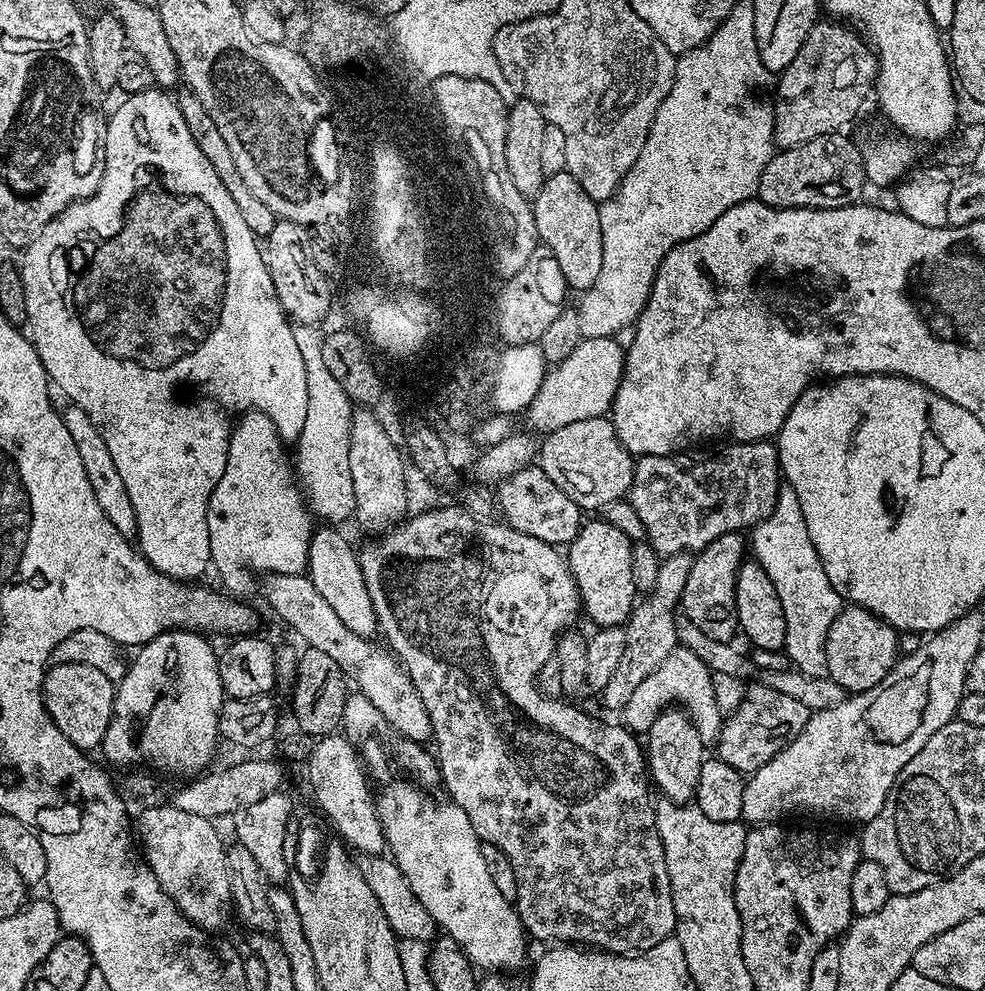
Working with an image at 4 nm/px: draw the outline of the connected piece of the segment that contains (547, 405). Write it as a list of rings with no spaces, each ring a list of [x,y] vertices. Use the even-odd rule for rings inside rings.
[[[603,336],[602,338],[583,337],[581,342],[566,356],[562,363],[553,365],[543,378],[539,386],[538,394],[530,401],[528,413],[530,412],[530,424],[532,427],[542,430],[541,432],[552,432],[561,429],[571,422],[605,415],[612,406],[614,394],[621,382],[624,373],[625,347],[617,343],[615,337]]]

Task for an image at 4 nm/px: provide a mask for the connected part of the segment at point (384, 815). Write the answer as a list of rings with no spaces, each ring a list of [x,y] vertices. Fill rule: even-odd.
[[[407,783],[388,784],[375,797],[376,813],[391,859],[396,861],[437,929],[454,938],[473,969],[488,968],[484,970],[496,974],[504,970],[500,968],[518,967],[524,960],[524,924],[513,901],[498,894],[486,858],[482,858],[482,841],[474,826],[470,826],[466,810],[447,798],[435,800],[424,793],[427,791],[423,787]]]

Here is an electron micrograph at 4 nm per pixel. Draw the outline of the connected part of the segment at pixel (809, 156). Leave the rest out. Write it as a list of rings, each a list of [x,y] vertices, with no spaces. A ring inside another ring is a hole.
[[[831,132],[793,148],[779,149],[758,178],[756,196],[771,208],[841,208],[857,203],[866,189],[864,163],[860,144],[844,135],[848,134]]]

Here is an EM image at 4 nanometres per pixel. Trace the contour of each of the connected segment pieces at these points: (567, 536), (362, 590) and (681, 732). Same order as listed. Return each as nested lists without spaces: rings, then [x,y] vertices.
[[[538,466],[520,468],[499,481],[494,488],[499,515],[503,523],[522,534],[546,540],[553,546],[567,546],[580,532],[582,509],[569,498]]]
[[[317,527],[308,543],[308,567],[306,575],[314,582],[318,594],[326,598],[327,604],[338,614],[348,629],[359,636],[375,637],[378,632],[374,602],[370,602],[370,594],[366,586],[366,578],[362,578],[362,566],[358,559],[357,549],[335,527]]]
[[[665,710],[654,718],[650,730],[646,733],[646,772],[663,799],[673,800],[675,804],[689,803],[696,795],[698,774],[702,770],[704,759],[706,745],[687,712]]]

